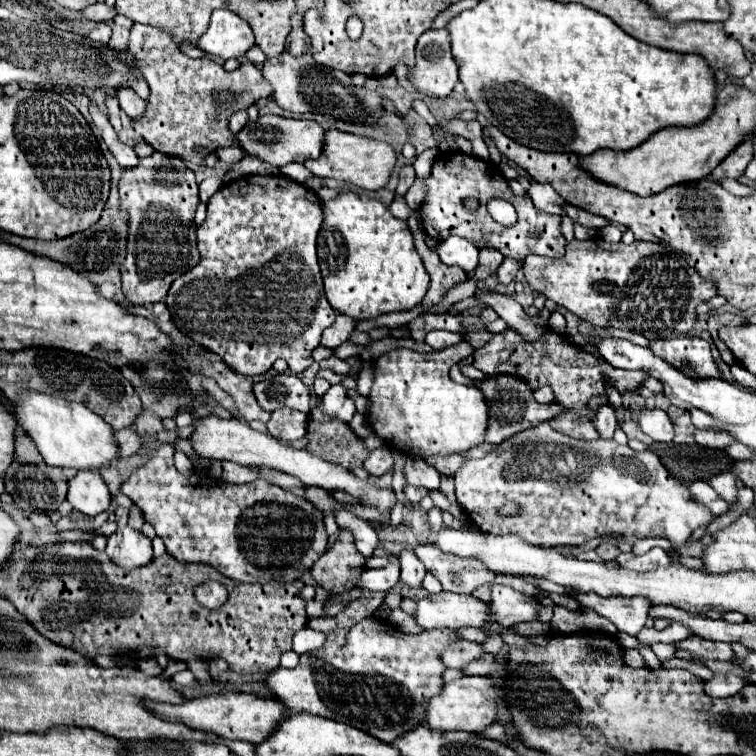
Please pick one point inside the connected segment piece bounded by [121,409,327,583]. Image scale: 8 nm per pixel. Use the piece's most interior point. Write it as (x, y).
(248, 532)

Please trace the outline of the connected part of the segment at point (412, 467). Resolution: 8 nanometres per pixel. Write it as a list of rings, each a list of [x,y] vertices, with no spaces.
[[[409,457],[403,467],[403,475],[409,485],[417,485],[425,489],[439,489],[439,479],[441,479],[439,471],[427,465],[425,459],[421,457]]]

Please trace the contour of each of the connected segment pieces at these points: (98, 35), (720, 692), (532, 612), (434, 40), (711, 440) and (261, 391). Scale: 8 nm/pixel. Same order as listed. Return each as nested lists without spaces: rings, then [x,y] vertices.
[[[100,23],[93,29],[88,35],[93,41],[97,41],[103,44],[107,44],[111,38],[112,30],[105,23]]]
[[[715,673],[713,679],[705,681],[703,689],[709,697],[731,697],[731,695],[739,693],[749,683],[751,681],[747,677],[741,677],[735,673]]]
[[[505,585],[491,587],[491,601],[487,605],[491,609],[491,621],[503,627],[513,627],[523,621],[535,621],[539,611],[539,601],[535,597],[527,597]]]
[[[447,29],[425,31],[417,41],[417,59],[407,73],[409,83],[425,95],[447,97],[457,77],[457,65],[451,57]]]
[[[697,429],[695,431],[695,441],[703,447],[711,449],[725,449],[731,443],[735,443],[735,437],[727,431],[717,431],[717,429]]]
[[[275,375],[273,379],[259,381],[253,385],[253,393],[259,405],[269,413],[283,405],[307,413],[311,405],[311,391],[297,375]]]

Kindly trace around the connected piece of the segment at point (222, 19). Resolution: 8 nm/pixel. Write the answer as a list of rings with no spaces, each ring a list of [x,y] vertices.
[[[213,11],[209,29],[197,41],[197,47],[215,59],[241,57],[255,43],[251,27],[231,11]]]

